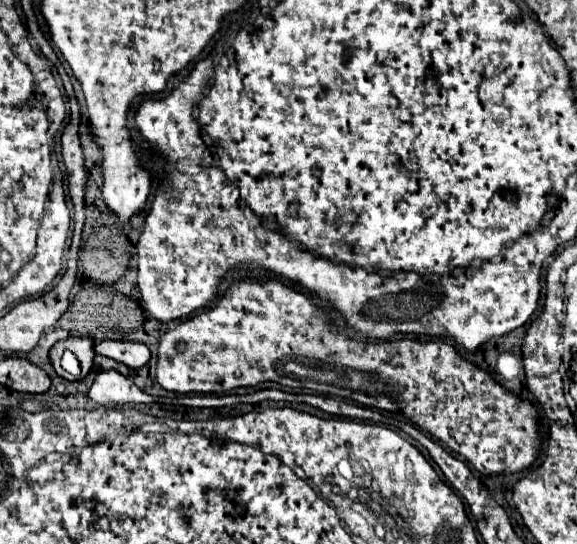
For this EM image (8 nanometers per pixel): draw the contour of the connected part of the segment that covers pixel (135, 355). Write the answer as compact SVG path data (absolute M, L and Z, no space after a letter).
M102 339L96 343L96 353L112 357L118 363L124 363L132 369L140 369L150 361L150 349L138 341L124 341L124 339Z

